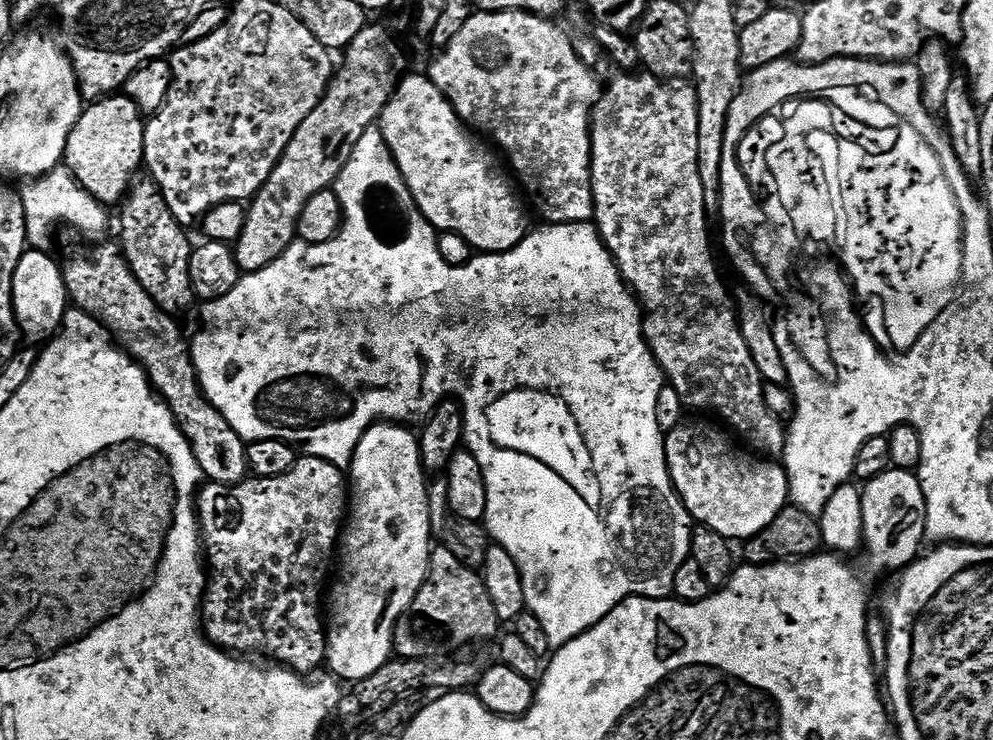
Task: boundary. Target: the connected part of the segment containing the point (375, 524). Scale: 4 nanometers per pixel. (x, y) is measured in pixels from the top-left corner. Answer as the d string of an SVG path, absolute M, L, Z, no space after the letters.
M377 422L373 424L371 428L366 430L366 434L358 442L356 453L352 459L350 469L350 515L343 525L342 535L338 545L340 584L334 585L335 583L333 583L331 585L332 613L327 613L326 616L326 631L328 634L328 659L326 661L326 668L327 671L330 670L333 672L329 672L333 677L339 678L341 681L353 680L353 682L359 682L370 678L375 672L382 670L382 666L386 666L389 660L393 659L394 634L396 633L398 622L404 617L406 610L414 602L414 598L418 594L418 590L428 573L428 559L432 557L434 547L434 537L432 535L432 527L430 526L430 506L428 505L429 481L427 479L424 480L426 469L420 457L420 442L417 433L415 431L412 433L408 428L411 427L405 426L400 422Z

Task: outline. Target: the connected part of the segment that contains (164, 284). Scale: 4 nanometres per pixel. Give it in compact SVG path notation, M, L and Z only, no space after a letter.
M151 178L143 179L133 183L122 201L118 243L142 290L150 294L161 312L176 318L179 312L198 304L194 282L190 278L190 258L194 244L188 241L184 233L187 232L185 225L180 224L174 214L170 214L170 206L166 206L166 198L162 198L159 186Z

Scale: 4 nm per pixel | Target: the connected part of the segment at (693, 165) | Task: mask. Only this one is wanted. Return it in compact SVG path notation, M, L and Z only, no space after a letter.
M620 74L609 88L607 85L592 109L592 197L596 206L596 230L615 260L621 278L640 301L644 338L652 359L660 363L660 371L670 387L678 390L689 409L713 412L717 421L725 420L720 422L753 453L779 457L788 437L785 421L778 419L770 406L766 406L764 379L758 366L754 366L746 338L742 338L733 293L730 288L728 292L712 257L712 240L708 237L710 213L698 174L695 83L684 78L665 82L659 76L640 75Z

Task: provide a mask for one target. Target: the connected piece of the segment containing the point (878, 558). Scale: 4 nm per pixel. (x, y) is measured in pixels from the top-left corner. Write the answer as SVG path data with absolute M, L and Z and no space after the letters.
M892 468L862 488L863 551L868 551L868 564L876 572L903 570L921 555L920 543L926 537L926 498L915 471Z

